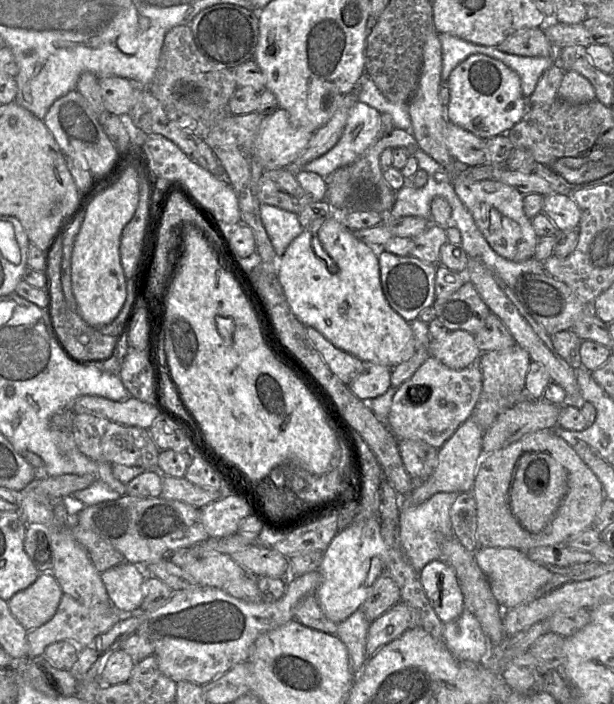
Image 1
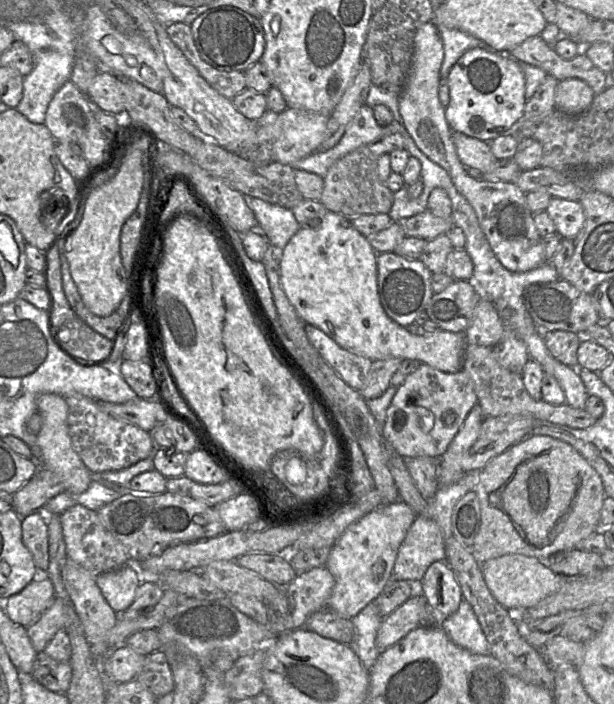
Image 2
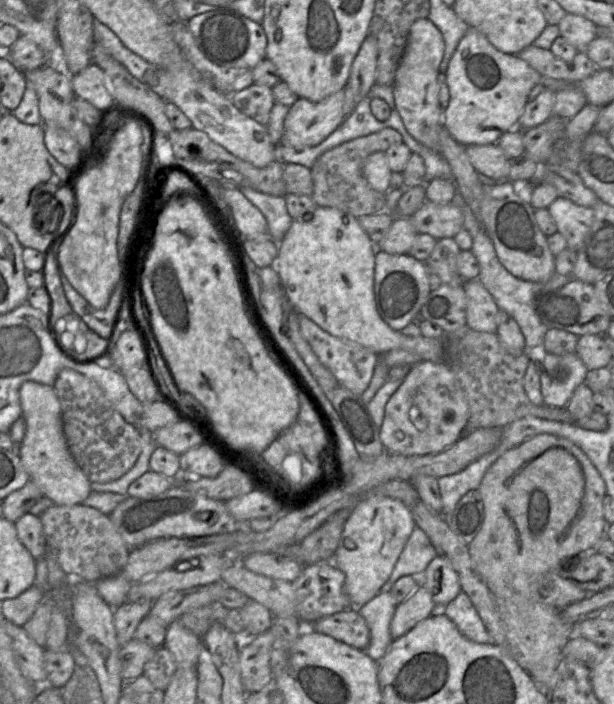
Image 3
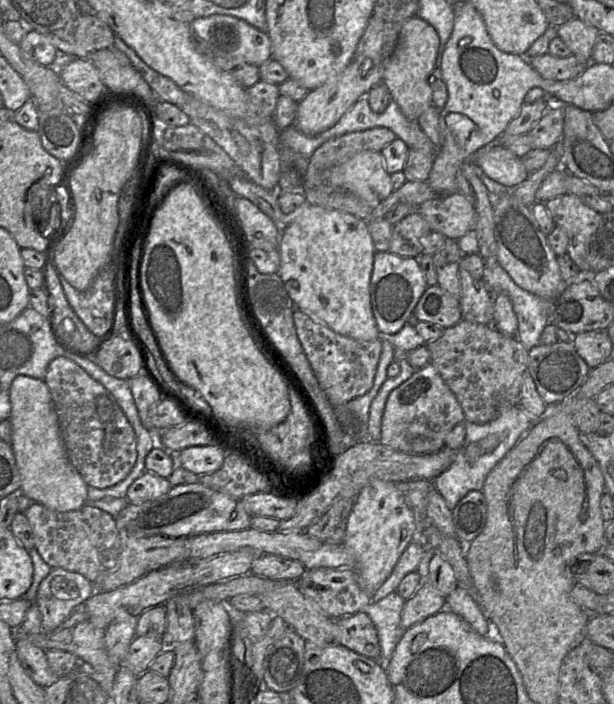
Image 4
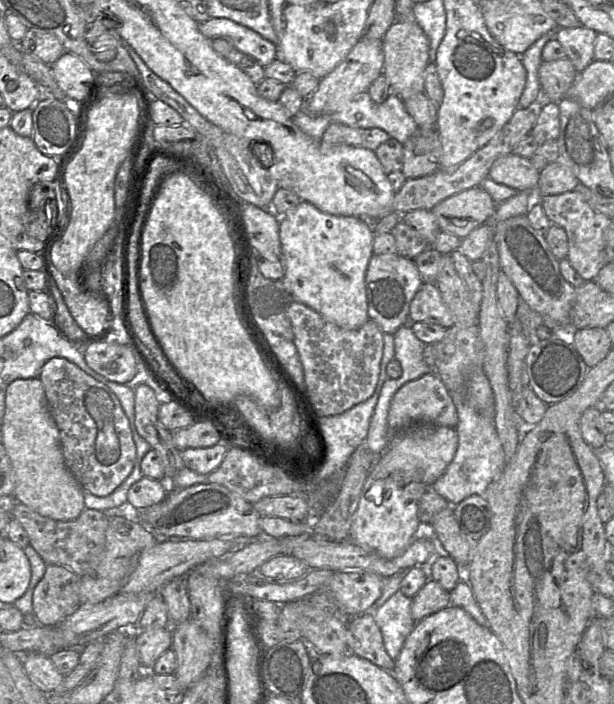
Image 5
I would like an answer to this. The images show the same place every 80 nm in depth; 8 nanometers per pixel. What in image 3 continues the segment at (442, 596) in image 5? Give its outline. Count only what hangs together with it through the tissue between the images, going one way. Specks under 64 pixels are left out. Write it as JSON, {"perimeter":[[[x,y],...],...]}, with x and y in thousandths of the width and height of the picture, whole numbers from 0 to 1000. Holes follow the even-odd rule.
{"perimeter":[[[681,832],[669,845],[647,859],[635,885],[635,899],[640,908],[647,908],[679,885],[704,874],[712,859],[691,832]]]}

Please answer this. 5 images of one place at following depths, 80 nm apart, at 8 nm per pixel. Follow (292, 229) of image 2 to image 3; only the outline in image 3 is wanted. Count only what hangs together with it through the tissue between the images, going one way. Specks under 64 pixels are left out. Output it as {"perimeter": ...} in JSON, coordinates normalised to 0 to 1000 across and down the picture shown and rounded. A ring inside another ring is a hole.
{"perimeter":[[[402,266],[389,270],[425,300],[435,314],[438,337],[454,345],[477,315],[467,300],[464,280],[430,276]]]}

